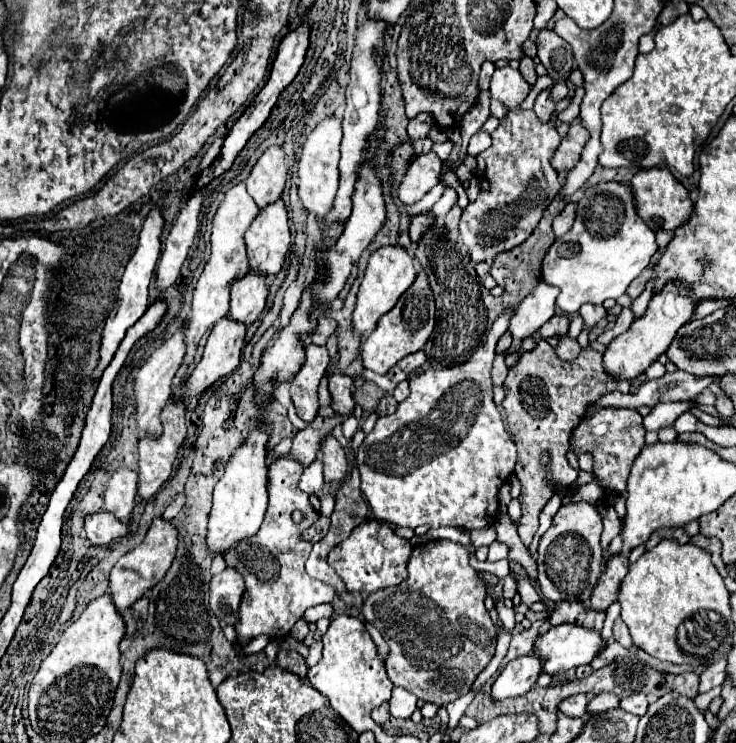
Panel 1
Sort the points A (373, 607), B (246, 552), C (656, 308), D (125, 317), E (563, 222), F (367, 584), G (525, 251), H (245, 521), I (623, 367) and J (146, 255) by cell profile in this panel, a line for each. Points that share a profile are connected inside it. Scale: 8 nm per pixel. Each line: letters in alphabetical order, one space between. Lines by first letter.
A
B
C I
D J
E
F
G
H

